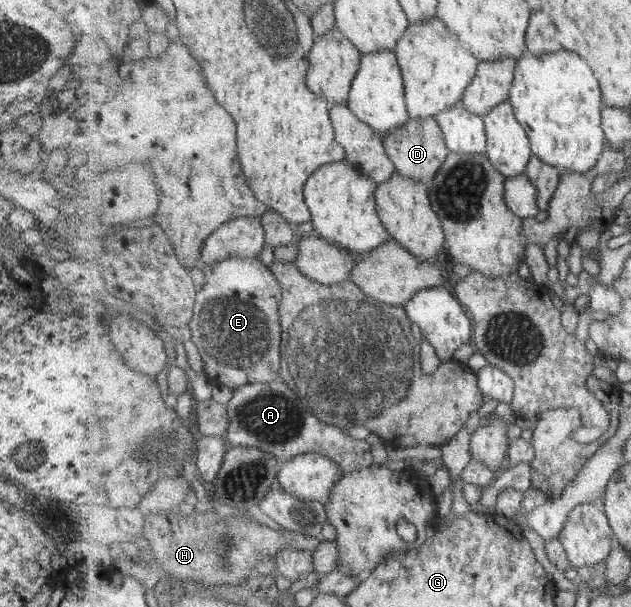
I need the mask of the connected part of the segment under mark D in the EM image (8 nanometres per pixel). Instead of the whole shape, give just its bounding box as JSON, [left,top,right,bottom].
[384,116,451,184]

